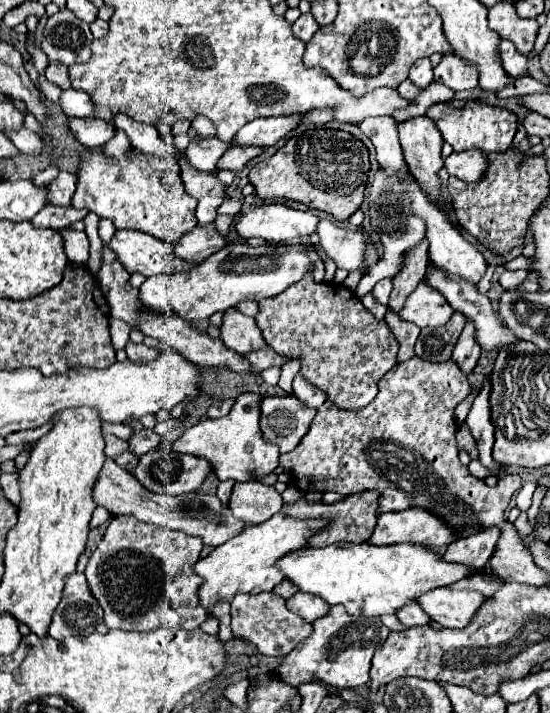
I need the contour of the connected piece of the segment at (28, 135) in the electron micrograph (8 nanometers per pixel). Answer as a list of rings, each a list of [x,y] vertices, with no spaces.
[[[21,127],[19,131],[11,131],[11,129],[3,129],[3,133],[11,139],[13,145],[17,145],[19,151],[23,153],[35,153],[41,149],[41,141],[37,137],[37,133],[29,131],[27,127]]]

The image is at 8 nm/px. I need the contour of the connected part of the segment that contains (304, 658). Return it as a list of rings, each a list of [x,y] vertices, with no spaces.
[[[335,605],[331,607],[329,617],[321,617],[321,621],[313,623],[313,633],[283,659],[273,675],[295,689],[313,681],[335,687],[361,687],[369,683],[371,657],[377,645],[381,645],[389,633],[391,631],[381,623],[379,617],[353,617],[341,605]]]

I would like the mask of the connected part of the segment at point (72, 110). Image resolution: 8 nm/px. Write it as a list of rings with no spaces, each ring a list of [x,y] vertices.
[[[67,89],[59,97],[59,107],[67,117],[91,117],[93,113],[93,103],[89,101],[89,95]]]

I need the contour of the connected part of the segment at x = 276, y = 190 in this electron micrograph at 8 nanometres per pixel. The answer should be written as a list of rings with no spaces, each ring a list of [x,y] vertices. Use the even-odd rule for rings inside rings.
[[[313,129],[291,137],[273,157],[257,163],[249,171],[249,181],[261,199],[291,199],[311,209],[331,213],[337,221],[347,221],[363,203],[369,175],[367,147],[345,131]]]

